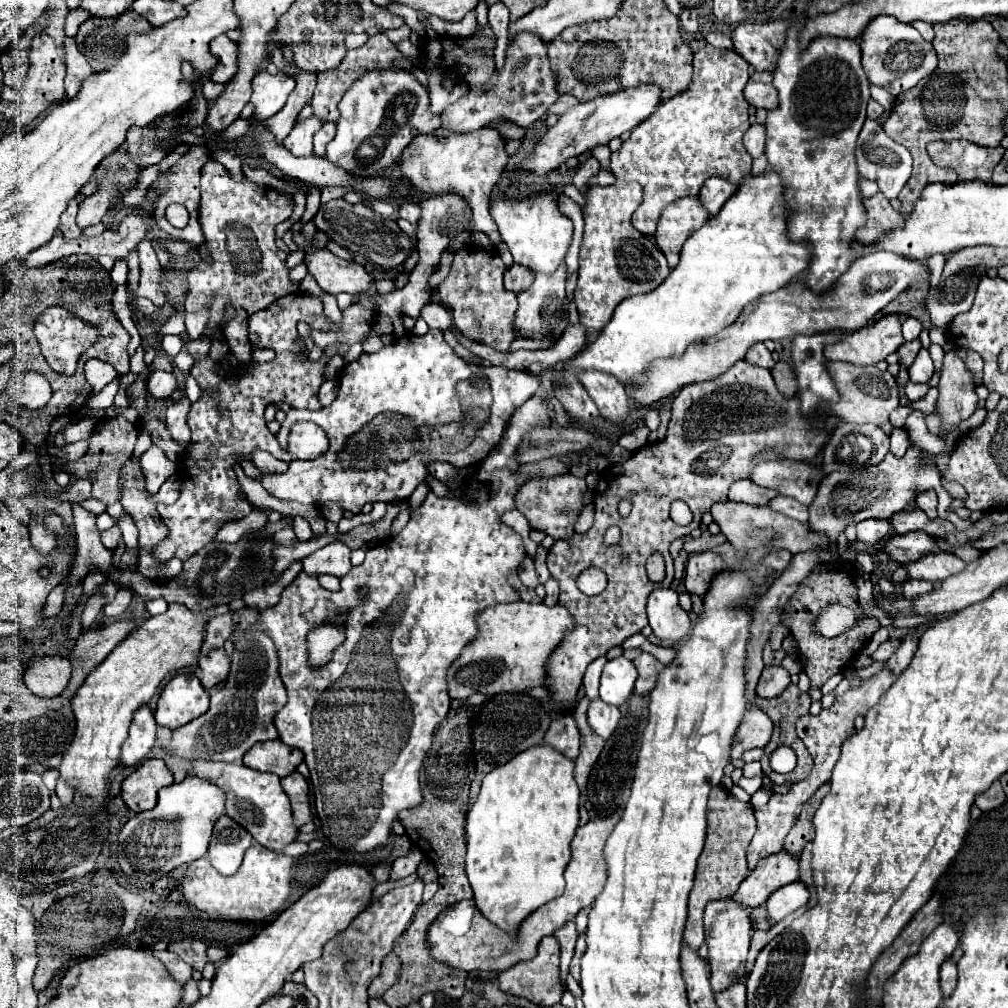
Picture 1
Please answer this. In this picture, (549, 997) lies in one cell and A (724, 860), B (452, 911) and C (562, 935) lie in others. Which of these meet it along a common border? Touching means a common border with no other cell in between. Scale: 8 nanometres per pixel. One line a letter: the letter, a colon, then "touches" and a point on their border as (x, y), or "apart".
A: apart
B: touches (527, 959)
C: touches (559, 958)

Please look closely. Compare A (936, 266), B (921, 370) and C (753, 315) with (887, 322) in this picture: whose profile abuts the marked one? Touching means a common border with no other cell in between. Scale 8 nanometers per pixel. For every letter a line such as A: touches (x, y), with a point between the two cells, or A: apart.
A: apart
B: apart
C: touches (859, 328)

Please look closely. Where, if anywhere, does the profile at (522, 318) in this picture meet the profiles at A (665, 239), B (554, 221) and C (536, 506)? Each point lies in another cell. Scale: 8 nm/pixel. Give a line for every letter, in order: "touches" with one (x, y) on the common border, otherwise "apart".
A: apart
B: touches (549, 273)
C: apart

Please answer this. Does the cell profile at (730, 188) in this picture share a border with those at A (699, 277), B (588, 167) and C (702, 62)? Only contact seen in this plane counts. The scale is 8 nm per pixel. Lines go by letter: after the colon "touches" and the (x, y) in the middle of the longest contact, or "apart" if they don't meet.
A: touches (726, 201)
B: apart
C: touches (718, 176)

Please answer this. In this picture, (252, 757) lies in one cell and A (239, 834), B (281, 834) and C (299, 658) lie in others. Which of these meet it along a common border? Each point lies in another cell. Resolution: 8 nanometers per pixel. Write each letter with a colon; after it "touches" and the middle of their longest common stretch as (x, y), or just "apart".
A: apart
B: touches (259, 770)
C: touches (292, 746)

